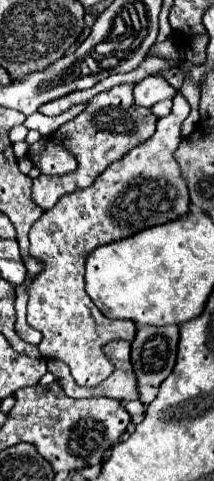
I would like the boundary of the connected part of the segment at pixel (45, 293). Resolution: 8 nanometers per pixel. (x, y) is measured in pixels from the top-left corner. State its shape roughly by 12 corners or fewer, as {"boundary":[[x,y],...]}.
{"boundary":[[179,93],[153,139],[29,231],[27,323],[77,385],[113,373],[89,251],[189,213]]}

